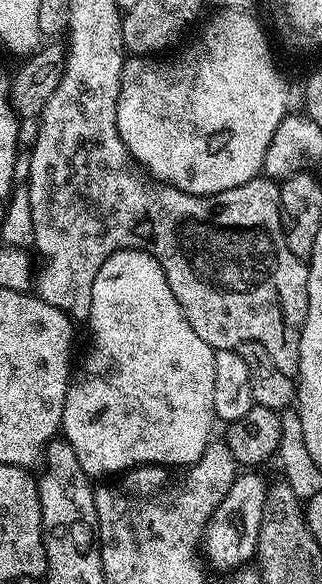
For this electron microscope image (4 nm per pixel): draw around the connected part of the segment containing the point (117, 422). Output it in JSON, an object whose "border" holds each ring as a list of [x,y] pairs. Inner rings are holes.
{"border":[[[120,250],[112,254],[100,266],[96,274],[96,282],[92,282],[92,310],[88,321],[90,327],[90,349],[86,352],[86,361],[82,364],[82,377],[75,379],[66,391],[64,402],[64,414],[62,415],[61,435],[72,446],[76,458],[80,462],[86,475],[91,478],[110,478],[115,474],[127,472],[130,468],[140,468],[144,464],[156,464],[159,466],[189,466],[194,464],[203,454],[204,450],[212,443],[210,431],[216,425],[214,407],[212,406],[212,389],[216,383],[216,351],[184,318],[184,310],[180,310],[180,302],[176,302],[176,294],[172,294],[172,286],[168,286],[168,278],[152,258],[152,254],[141,250]]]}

